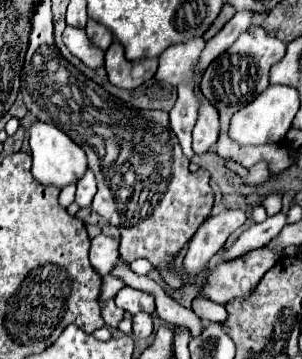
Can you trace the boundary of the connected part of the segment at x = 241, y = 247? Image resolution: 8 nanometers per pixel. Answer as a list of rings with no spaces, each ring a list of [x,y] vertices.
[[[277,213],[273,217],[267,217],[263,223],[259,225],[251,225],[249,229],[245,229],[231,247],[225,249],[223,253],[223,259],[225,261],[233,261],[245,253],[251,253],[255,249],[261,249],[265,247],[271,237],[275,237],[281,229],[285,227],[285,213]]]

